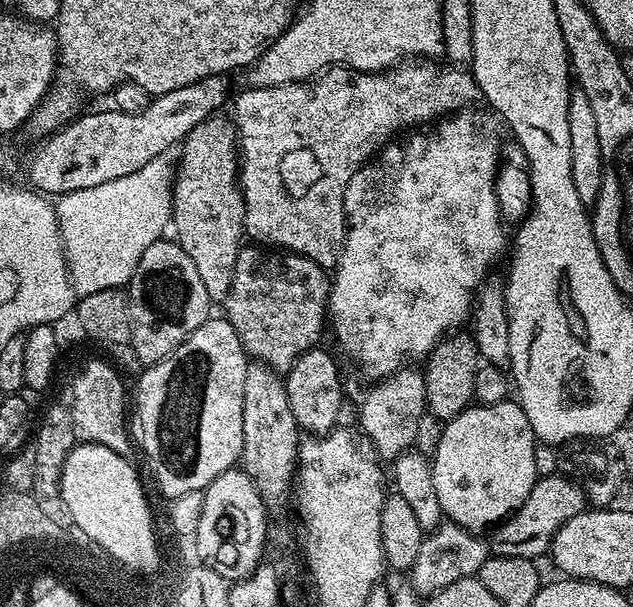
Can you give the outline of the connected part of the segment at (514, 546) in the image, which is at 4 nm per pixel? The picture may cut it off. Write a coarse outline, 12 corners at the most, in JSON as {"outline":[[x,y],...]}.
{"outline":[[539,477],[489,535],[495,558],[538,560],[587,506],[573,478]]}

